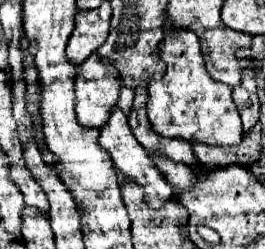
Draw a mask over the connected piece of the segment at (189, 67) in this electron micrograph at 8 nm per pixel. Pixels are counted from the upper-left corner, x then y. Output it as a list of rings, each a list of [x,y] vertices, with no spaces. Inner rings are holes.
[[[172,29],[160,43],[160,59],[166,63],[166,73],[160,81],[148,85],[146,113],[152,129],[162,137],[176,137],[188,143],[238,145],[242,141],[242,121],[232,99],[232,87],[216,83],[208,75],[196,35]]]

